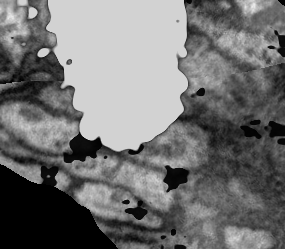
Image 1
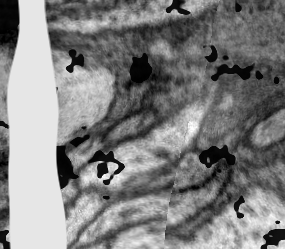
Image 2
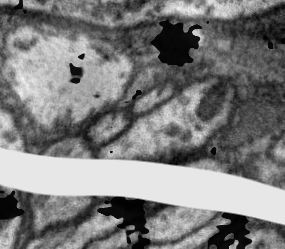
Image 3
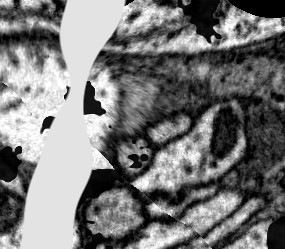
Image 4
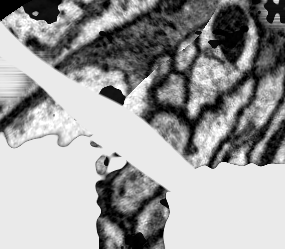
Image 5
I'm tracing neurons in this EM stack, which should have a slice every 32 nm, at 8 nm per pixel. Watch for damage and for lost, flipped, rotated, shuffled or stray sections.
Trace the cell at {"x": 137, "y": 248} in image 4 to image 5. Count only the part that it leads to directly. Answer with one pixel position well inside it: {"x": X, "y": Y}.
{"x": 213, "y": 127}

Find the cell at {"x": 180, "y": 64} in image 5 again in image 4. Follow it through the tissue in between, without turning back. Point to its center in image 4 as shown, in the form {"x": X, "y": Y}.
{"x": 171, "y": 129}

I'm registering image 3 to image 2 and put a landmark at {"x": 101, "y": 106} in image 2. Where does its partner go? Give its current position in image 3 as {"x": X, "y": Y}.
{"x": 114, "y": 89}

